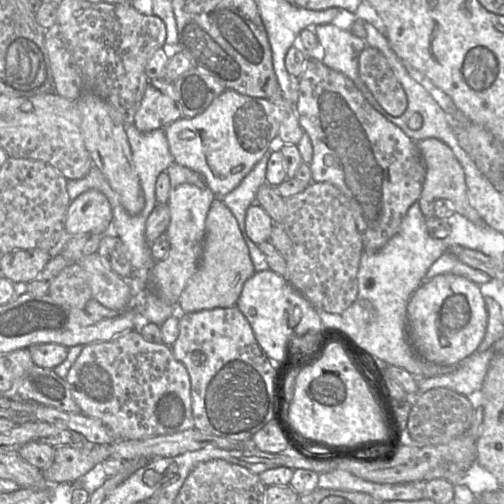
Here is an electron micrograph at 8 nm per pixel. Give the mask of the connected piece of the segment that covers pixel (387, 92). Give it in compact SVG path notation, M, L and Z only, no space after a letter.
M366 46L358 58L361 81L380 106L394 117L401 116L407 108L407 97L384 55Z

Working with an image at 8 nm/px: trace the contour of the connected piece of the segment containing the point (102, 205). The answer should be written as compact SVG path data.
M91 189L70 202L62 228L70 236L86 233L104 235L111 231L112 219L107 197L102 192Z

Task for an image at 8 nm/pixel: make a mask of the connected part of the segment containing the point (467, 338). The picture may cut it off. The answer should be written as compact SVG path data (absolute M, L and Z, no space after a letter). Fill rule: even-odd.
M440 274L424 282L410 297L406 309L406 332L413 347L419 347L428 362L457 365L477 352L487 328L487 308L480 286L453 274Z

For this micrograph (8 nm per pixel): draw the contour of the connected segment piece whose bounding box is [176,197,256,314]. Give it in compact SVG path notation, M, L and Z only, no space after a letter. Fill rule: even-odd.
M216 197L205 222L204 248L200 264L190 278L177 304L178 314L236 305L244 283L256 272L238 222L222 198Z

